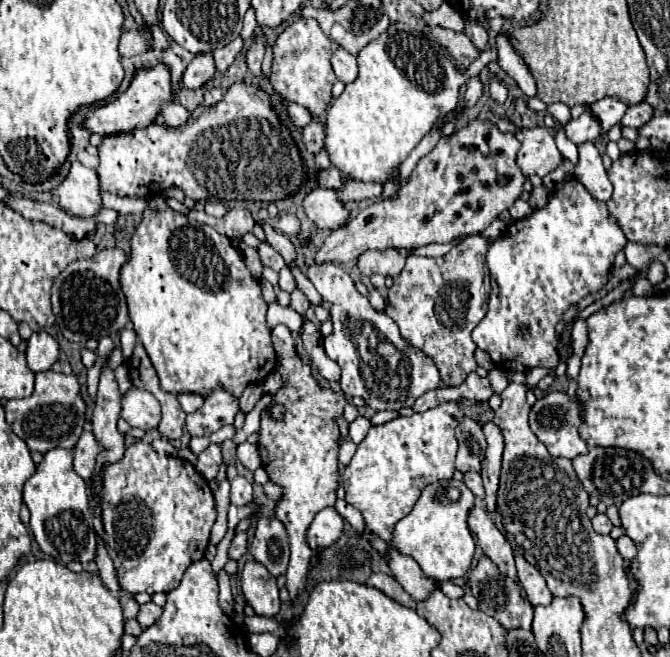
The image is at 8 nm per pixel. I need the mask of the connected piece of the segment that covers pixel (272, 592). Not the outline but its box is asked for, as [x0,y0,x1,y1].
[242,561,280,617]

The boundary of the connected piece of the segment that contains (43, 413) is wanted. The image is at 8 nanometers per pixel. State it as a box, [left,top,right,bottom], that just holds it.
[4,371,86,453]

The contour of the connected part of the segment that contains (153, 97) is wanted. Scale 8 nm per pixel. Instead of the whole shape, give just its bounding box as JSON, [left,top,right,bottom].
[86,63,174,135]

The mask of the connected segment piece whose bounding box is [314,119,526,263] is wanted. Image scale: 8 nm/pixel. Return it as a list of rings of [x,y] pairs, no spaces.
[[[470,119],[462,129],[452,135],[440,137],[438,145],[418,161],[406,185],[400,187],[396,199],[380,199],[366,209],[362,209],[348,225],[332,231],[326,237],[322,249],[316,253],[316,263],[348,263],[354,261],[360,253],[368,249],[416,249],[432,243],[452,243],[458,237],[482,233],[504,209],[510,209],[514,201],[524,191],[524,173],[516,165],[516,153],[520,149],[520,141],[516,141],[514,133],[502,133],[492,121],[486,119]]]

